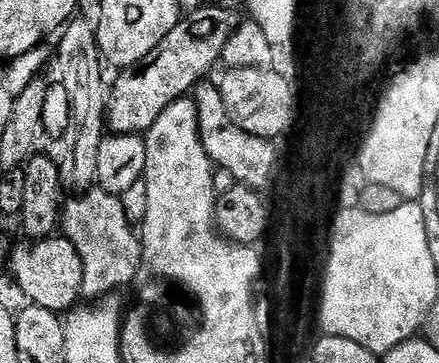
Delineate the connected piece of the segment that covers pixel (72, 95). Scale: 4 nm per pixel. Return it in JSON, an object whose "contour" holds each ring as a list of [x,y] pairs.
{"contour":[[[73,19],[69,21],[58,37],[58,40],[60,40],[60,53],[58,49],[60,75],[58,75],[58,81],[66,87],[67,98],[70,101],[70,123],[62,138],[64,154],[58,157],[58,164],[61,183],[63,188],[68,191],[70,191],[70,189],[76,189],[72,191],[87,191],[96,185],[96,176],[98,175],[98,151],[101,149],[106,136],[108,94],[110,92],[109,82],[104,82],[104,73],[100,70],[102,58],[100,49],[96,45],[96,30],[93,22],[91,20],[89,22],[80,20],[81,19]]]}

